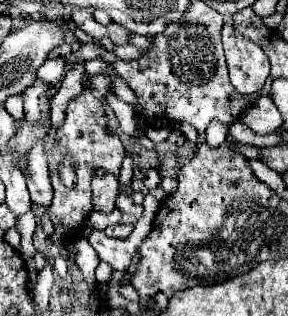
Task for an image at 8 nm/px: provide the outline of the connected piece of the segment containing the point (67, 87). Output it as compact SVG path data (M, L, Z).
M74 61L72 67L68 69L66 77L62 79L56 95L52 97L52 125L50 129L56 133L56 129L60 127L60 123L64 121L64 109L68 107L68 103L72 99L76 99L76 95L80 95L82 91L82 79L84 79L84 61Z

